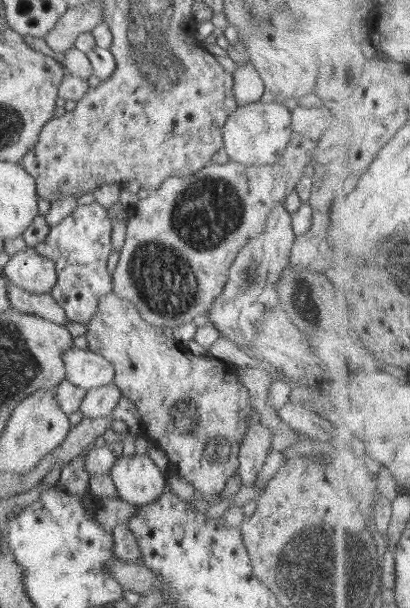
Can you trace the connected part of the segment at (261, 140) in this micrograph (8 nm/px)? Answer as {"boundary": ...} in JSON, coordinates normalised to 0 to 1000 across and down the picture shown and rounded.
{"boundary":[[[615,168],[580,173],[554,192],[541,214],[546,245],[563,265],[595,271],[659,271],[688,260],[712,225],[710,184],[690,168]]]}

